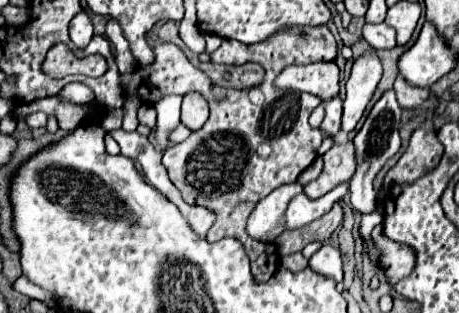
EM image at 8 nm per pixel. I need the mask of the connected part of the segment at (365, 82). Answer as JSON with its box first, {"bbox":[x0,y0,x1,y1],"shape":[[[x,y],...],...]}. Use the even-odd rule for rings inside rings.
{"bbox":[339,52,381,138],"shape":[[[375,52],[363,54],[361,58],[355,60],[351,76],[347,80],[347,96],[343,100],[343,118],[339,134],[341,138],[345,138],[357,126],[379,80],[381,80],[381,62]]]}

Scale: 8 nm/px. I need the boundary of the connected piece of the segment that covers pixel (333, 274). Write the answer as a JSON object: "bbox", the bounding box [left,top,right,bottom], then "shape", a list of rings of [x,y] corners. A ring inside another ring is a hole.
{"bbox":[309,244,343,282],"shape":[[[323,244],[309,260],[309,268],[321,276],[329,276],[335,282],[343,280],[343,270],[341,270],[341,256],[339,250],[333,248],[331,244]]]}

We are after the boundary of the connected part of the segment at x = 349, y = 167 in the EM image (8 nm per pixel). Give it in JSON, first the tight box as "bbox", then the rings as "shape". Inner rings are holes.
{"bbox":[303,141,355,198],"shape":[[[352,141],[336,143],[323,156],[323,172],[317,180],[309,182],[303,192],[309,198],[321,198],[341,182],[349,182],[355,172],[355,147]]]}

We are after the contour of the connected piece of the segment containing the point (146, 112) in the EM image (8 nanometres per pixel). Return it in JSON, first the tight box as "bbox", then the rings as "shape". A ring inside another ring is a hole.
{"bbox":[137,104,155,128],"shape":[[[143,104],[137,114],[139,114],[139,124],[145,124],[149,128],[155,126],[155,108],[151,104]]]}

